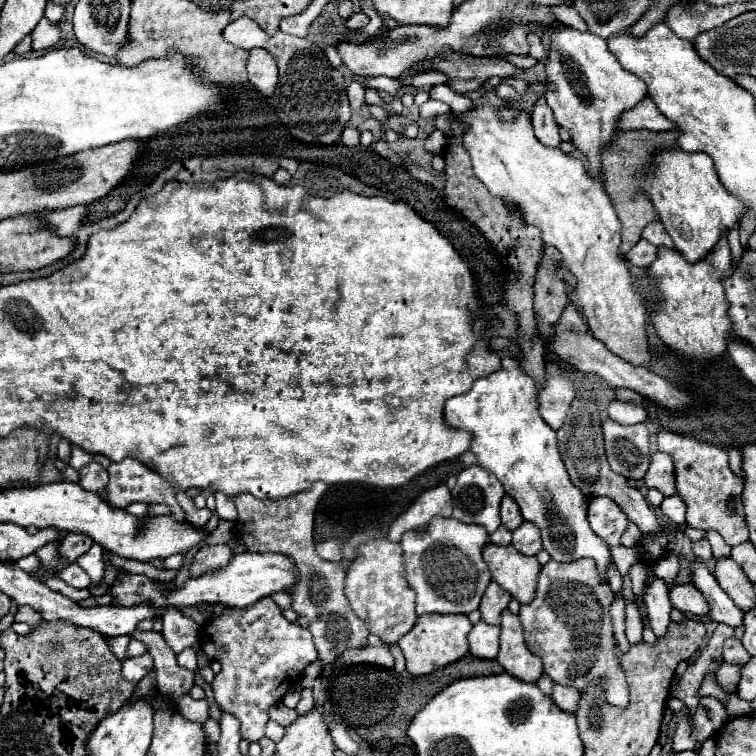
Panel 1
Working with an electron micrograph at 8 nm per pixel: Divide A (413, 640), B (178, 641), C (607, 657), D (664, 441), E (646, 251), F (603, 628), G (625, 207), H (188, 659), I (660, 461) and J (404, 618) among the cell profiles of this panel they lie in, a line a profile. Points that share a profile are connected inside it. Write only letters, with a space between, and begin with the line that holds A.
A
B
C F
D
E
G
H
I
J

